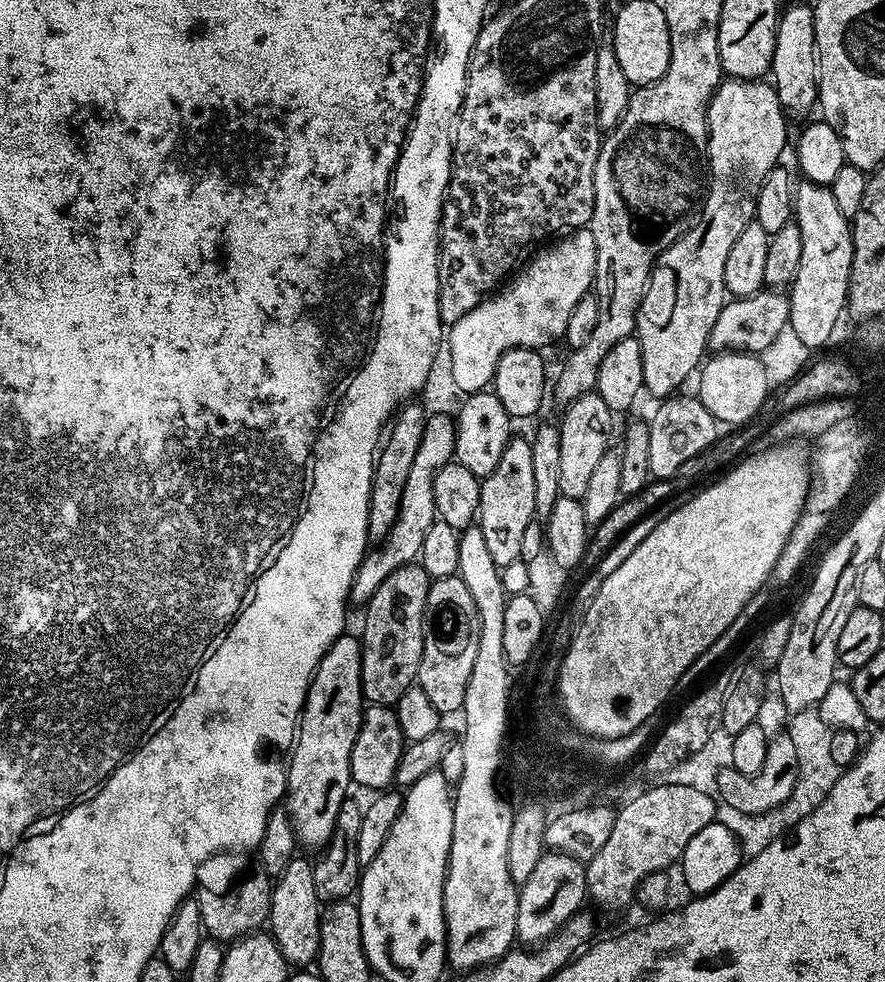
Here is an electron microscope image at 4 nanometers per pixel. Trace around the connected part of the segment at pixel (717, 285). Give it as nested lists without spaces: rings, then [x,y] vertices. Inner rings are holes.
[[[763,79],[753,80],[751,82],[724,82],[716,89],[712,96],[712,101],[708,103],[708,154],[706,157],[706,172],[712,177],[707,177],[706,191],[702,196],[702,207],[699,209],[698,215],[692,221],[692,227],[680,236],[670,247],[660,255],[660,259],[656,262],[656,267],[652,273],[652,279],[648,282],[648,289],[644,291],[644,296],[640,300],[640,311],[636,314],[636,330],[635,337],[640,341],[640,349],[642,350],[642,378],[645,385],[651,384],[680,384],[688,375],[695,373],[701,367],[702,359],[708,345],[708,335],[714,326],[714,322],[718,322],[718,314],[723,310],[726,303],[726,293],[724,290],[724,271],[726,270],[726,254],[730,254],[730,246],[734,246],[734,242],[738,242],[738,234],[742,234],[742,230],[746,225],[753,223],[756,215],[756,195],[762,186],[762,182],[766,178],[766,174],[770,174],[770,170],[777,167],[780,155],[784,152],[784,143],[788,140],[788,128],[784,125],[786,121],[786,113],[781,108],[778,98],[776,97],[775,87],[771,83],[764,84]]]

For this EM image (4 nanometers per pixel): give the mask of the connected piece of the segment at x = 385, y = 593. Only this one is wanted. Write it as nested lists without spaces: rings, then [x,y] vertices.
[[[411,562],[395,568],[365,605],[364,626],[360,633],[364,697],[369,703],[395,705],[401,694],[415,685],[419,677],[424,645],[424,612],[431,577],[421,563]]]

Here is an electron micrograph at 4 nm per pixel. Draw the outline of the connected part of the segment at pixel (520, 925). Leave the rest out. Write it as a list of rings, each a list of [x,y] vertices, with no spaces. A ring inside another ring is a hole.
[[[545,851],[544,856],[538,858],[538,866],[534,866],[530,878],[518,889],[516,940],[524,946],[539,946],[585,907],[584,900],[589,899],[585,861],[576,860],[567,852]]]

